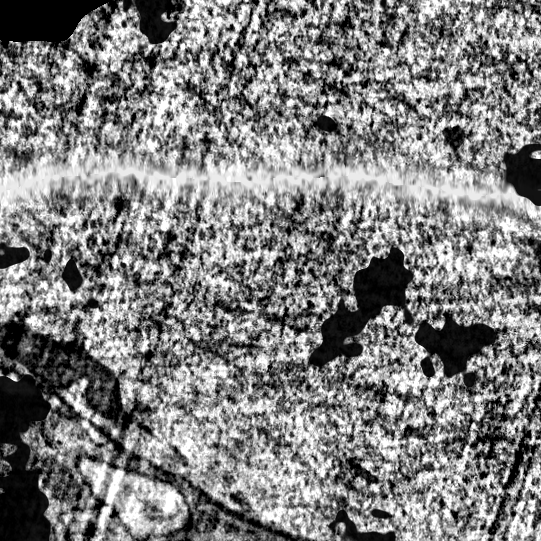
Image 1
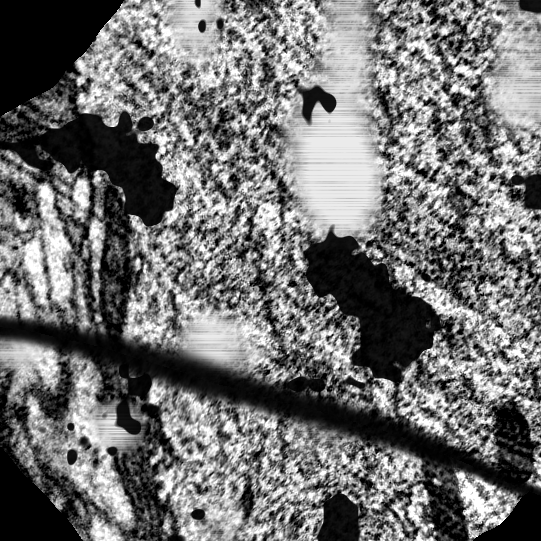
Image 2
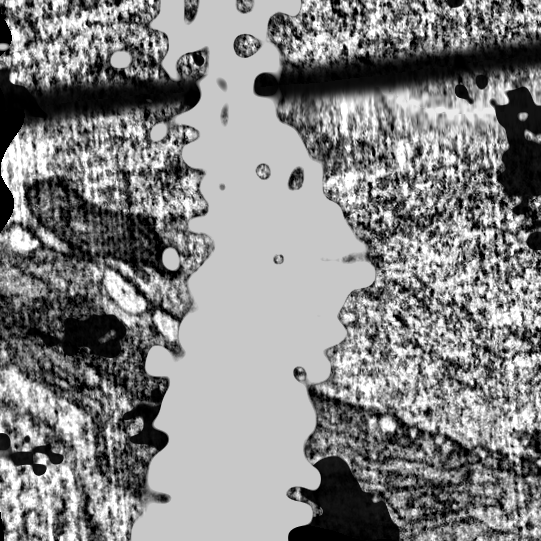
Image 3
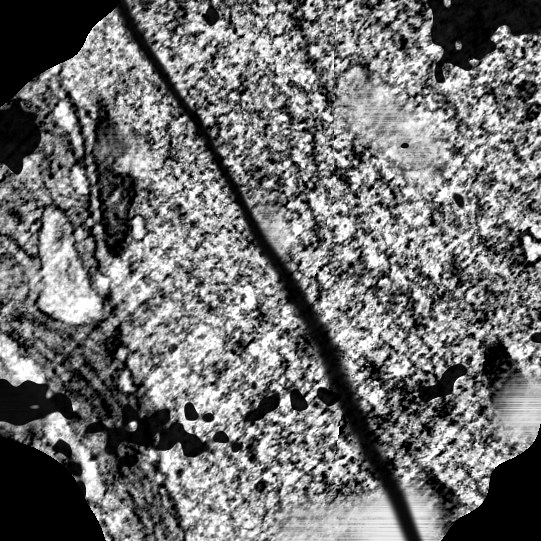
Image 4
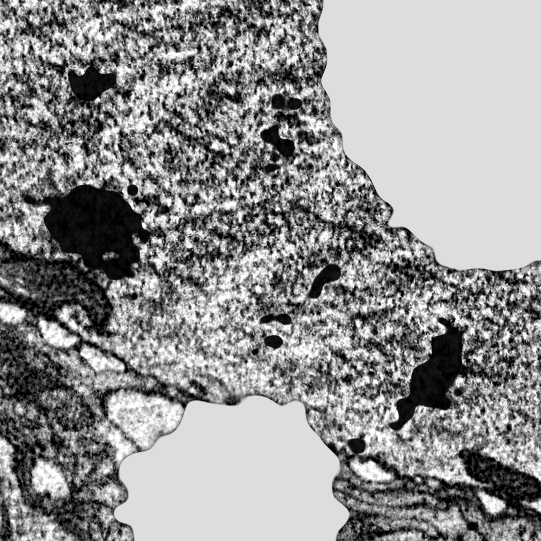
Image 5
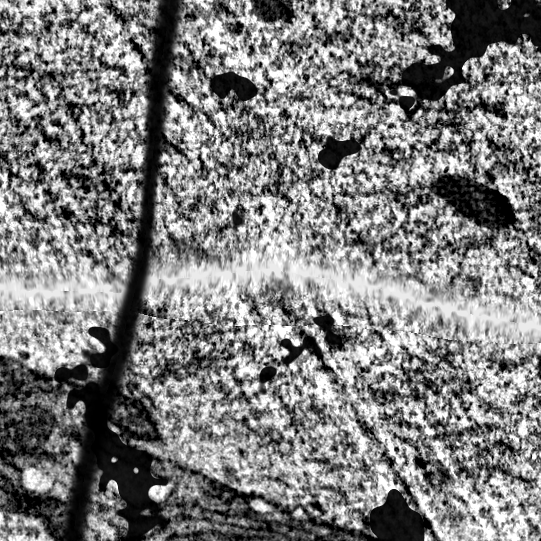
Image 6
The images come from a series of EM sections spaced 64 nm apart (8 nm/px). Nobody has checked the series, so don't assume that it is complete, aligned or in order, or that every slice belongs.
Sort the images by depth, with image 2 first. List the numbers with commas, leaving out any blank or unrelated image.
2, 6, 4, 1, 5, 3

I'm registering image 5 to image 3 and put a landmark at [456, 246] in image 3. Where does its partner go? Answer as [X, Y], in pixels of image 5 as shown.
[384, 270]

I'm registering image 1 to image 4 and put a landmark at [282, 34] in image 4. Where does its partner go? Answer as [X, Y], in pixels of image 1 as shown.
[99, 137]

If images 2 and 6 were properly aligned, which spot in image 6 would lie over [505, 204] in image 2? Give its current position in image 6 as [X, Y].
[256, 70]

